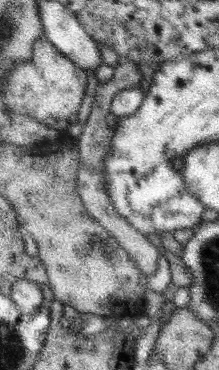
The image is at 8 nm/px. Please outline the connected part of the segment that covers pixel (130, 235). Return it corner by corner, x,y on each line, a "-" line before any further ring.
118,59
117,67
114,69
114,75
111,80
103,82
97,86
95,99
93,99
93,109
88,117
84,128
78,128
76,131
77,140
79,140
80,165
78,172
78,181
76,190
82,199
82,204
86,207
91,217
102,225
118,242
119,245
130,255
134,264
140,269
146,279
153,275
158,268
158,261
161,257
158,248
150,242
142,233
139,233
122,215
117,213
113,202
110,200
106,182
103,179
101,169
103,167
104,157
109,153
112,142
113,131
107,126
107,115
110,114
110,106
114,96
126,87
138,86
142,74
137,64
127,59

